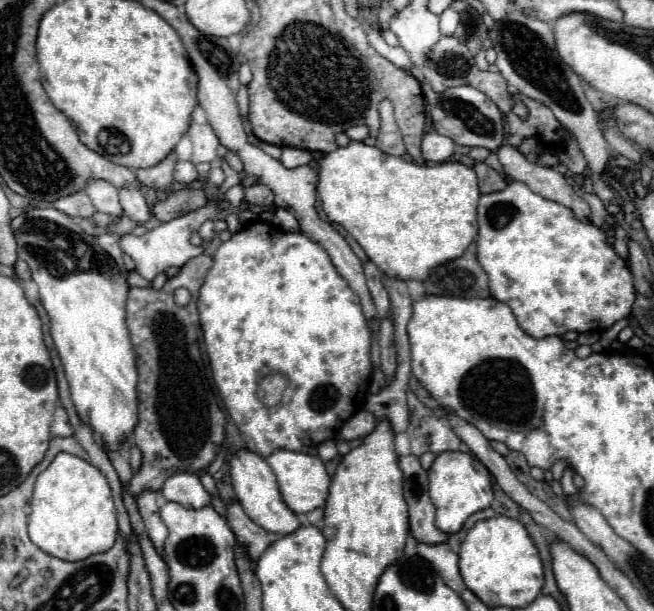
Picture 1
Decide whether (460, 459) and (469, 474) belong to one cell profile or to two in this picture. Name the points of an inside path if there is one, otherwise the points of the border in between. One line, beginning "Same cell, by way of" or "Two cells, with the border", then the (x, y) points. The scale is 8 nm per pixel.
Same cell, by way of (464, 467)

